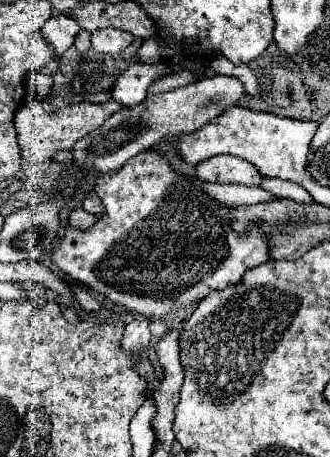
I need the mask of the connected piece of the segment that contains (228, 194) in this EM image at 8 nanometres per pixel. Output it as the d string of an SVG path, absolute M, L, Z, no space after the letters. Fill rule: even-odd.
M203 184L203 190L217 198L223 204L233 204L233 206L251 206L259 202L271 202L277 196L263 190L263 188L247 188L239 184Z

